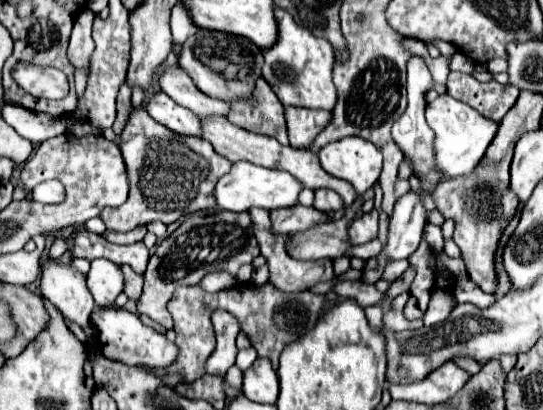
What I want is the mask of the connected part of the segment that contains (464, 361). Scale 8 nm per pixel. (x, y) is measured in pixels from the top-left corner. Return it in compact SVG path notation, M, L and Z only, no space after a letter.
M458 357L458 359L454 359L454 363L458 365L458 367L462 367L464 371L468 371L468 373L478 373L480 369L482 369L482 365L478 363L478 361L474 361L474 359L468 359L468 357Z

